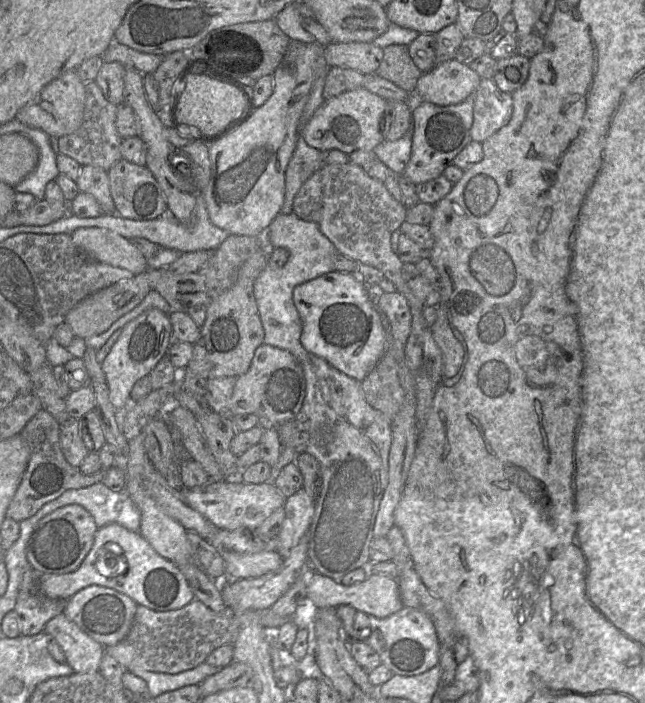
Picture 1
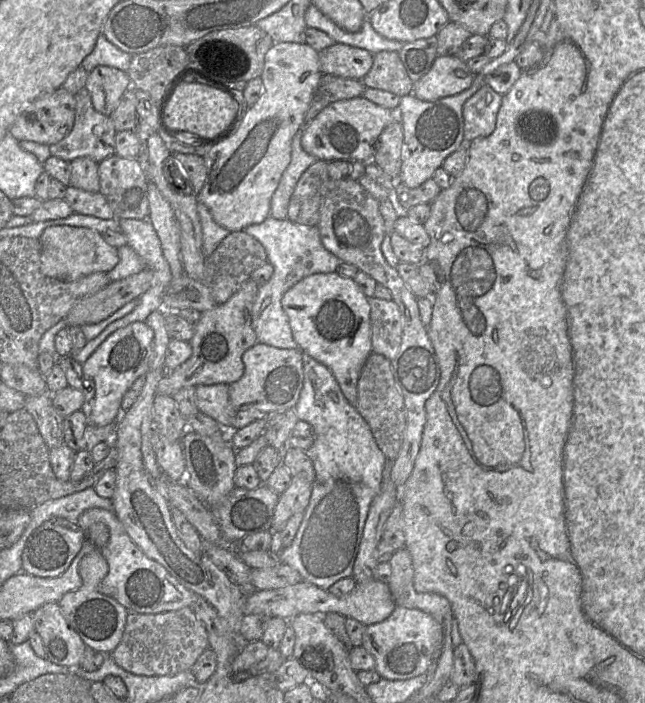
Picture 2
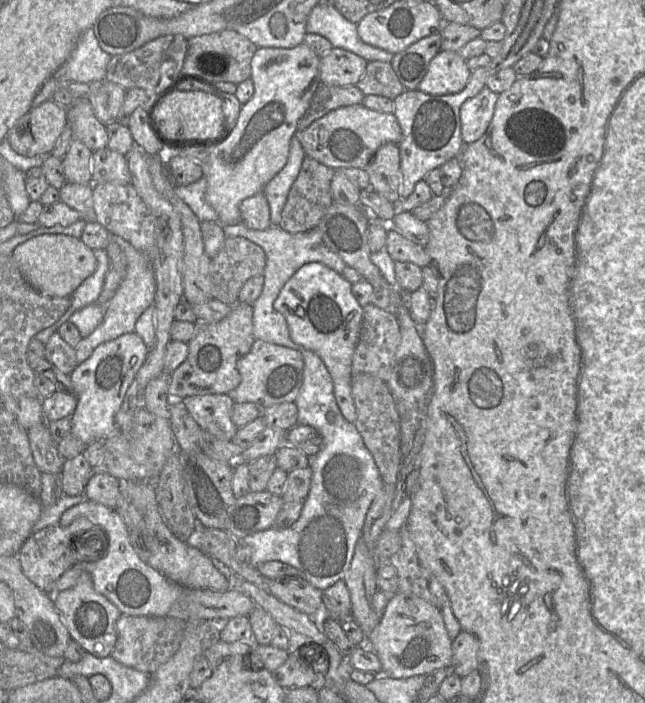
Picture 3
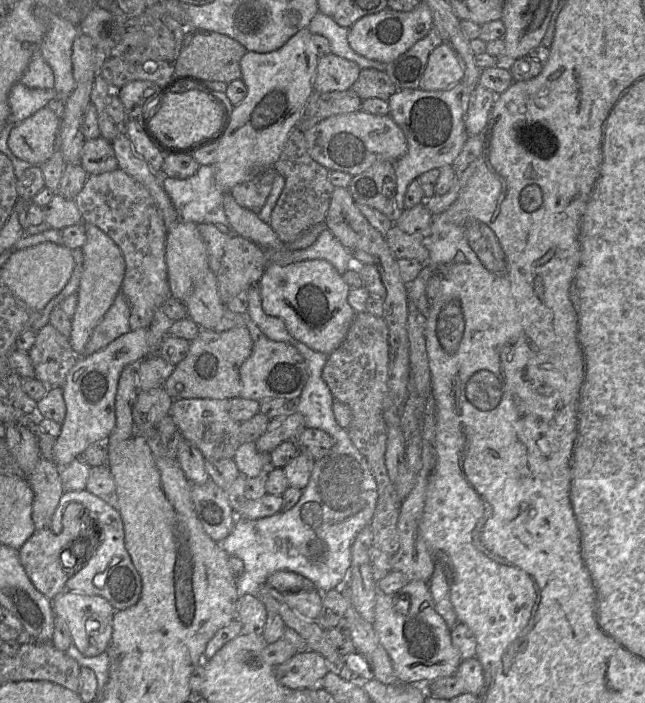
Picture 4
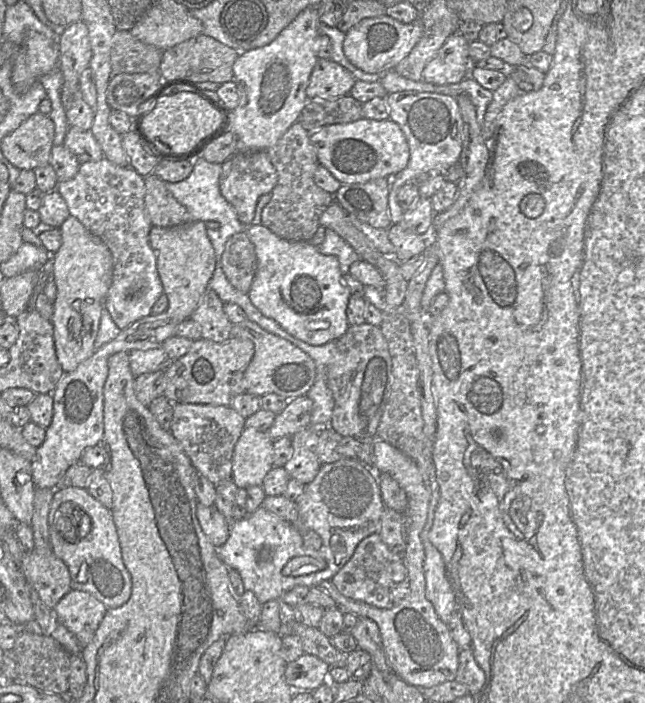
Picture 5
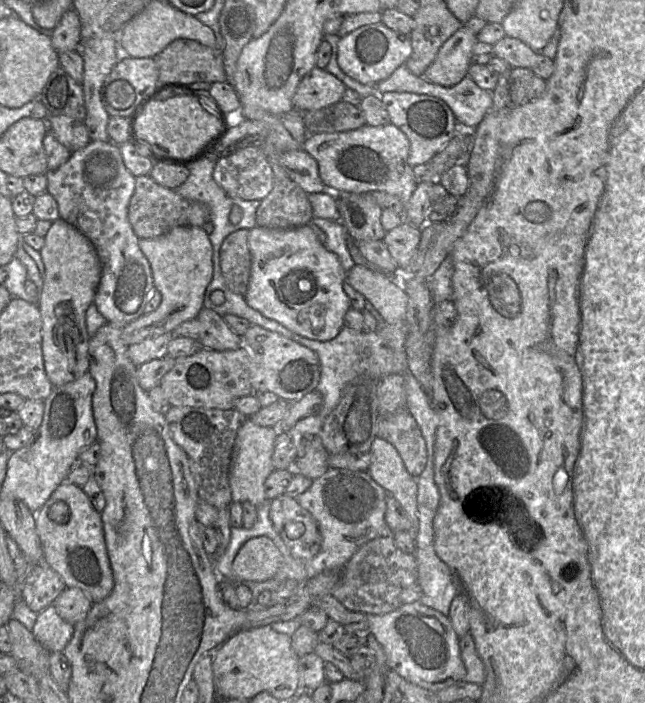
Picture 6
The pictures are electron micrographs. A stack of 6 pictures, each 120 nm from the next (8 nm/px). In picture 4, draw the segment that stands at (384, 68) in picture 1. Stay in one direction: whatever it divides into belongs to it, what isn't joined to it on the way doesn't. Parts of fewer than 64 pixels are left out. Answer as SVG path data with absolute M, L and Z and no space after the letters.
M373 68L361 69L356 82L350 88L363 101L368 98L379 98L384 101L398 91L385 71Z

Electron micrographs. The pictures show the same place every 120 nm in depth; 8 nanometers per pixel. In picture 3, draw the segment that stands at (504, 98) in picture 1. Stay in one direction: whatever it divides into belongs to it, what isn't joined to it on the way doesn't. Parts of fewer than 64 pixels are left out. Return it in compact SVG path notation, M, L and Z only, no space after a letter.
M487 86L460 108L461 135L464 145L477 141L486 132L494 115L499 94Z

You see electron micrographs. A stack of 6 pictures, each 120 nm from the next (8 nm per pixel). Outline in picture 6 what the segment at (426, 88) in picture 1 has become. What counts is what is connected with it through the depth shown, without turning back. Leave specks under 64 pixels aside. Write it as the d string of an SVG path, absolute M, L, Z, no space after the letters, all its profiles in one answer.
M462 26L439 48L423 77L433 84L452 87L467 76L474 44L478 40Z

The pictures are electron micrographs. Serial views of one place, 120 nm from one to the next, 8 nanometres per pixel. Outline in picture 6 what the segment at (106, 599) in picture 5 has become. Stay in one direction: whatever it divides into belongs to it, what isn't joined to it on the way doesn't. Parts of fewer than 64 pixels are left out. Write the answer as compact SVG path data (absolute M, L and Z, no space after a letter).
M67 481L59 485L36 512L36 529L44 551L44 563L63 578L67 587L82 589L93 602L102 601L111 593L114 579L104 539L101 513L94 509L82 487Z

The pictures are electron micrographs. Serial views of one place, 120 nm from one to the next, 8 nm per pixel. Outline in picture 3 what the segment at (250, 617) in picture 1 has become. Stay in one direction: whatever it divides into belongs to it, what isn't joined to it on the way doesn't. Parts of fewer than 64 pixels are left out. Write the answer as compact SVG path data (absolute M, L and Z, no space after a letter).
M121 615L117 621L117 640L111 656L119 663L137 671L152 674L178 650L183 637L185 621L168 615Z

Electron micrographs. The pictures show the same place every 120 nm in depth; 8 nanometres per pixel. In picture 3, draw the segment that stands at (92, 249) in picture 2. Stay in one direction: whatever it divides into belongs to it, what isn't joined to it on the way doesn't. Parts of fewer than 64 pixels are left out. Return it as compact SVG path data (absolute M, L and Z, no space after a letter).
M43 234L17 246L11 253L24 279L39 293L51 297L71 294L97 268L94 250L80 238L64 234Z

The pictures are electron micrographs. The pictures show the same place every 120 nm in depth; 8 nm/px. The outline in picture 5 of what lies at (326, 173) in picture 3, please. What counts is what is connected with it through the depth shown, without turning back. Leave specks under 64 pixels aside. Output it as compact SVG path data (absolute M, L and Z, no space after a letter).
M297 121L282 135L277 143L266 150L277 172L277 183L271 191L271 199L261 213L261 224L278 237L292 242L308 242L319 227L319 218L334 201L334 195L319 188L314 182L314 173L320 165L316 151L309 140L309 132Z

